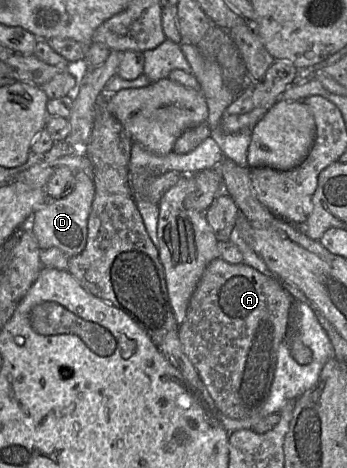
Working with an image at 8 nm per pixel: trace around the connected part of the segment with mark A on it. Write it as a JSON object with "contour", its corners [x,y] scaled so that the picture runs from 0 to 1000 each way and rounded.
{"contour":[[[625,551],[611,556],[591,573],[548,639],[533,684],[513,701],[513,720],[533,756],[562,784],[576,810],[582,812],[602,838],[602,844],[620,865],[622,876],[634,885],[671,895],[720,893],[741,887],[752,872],[769,859],[795,784],[798,750],[807,735],[824,722],[830,722],[833,716],[839,656],[844,643],[844,635],[813,609],[813,603],[807,598],[801,598],[795,592],[758,588],[738,575],[700,562],[671,566],[648,560],[637,551]]]}

